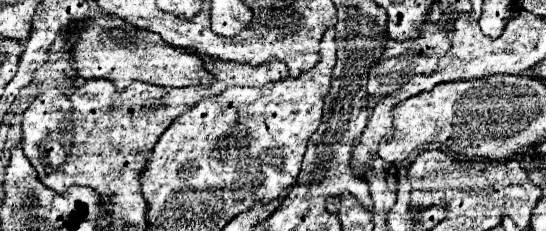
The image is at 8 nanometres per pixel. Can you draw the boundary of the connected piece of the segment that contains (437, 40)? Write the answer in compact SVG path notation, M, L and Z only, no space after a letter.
M426 22L422 26L420 38L416 40L408 40L408 42L396 42L396 40L388 40L386 48L384 48L384 60L378 60L374 64L374 68L370 70L368 78L368 88L370 88L370 96L382 98L392 94L394 90L398 90L402 84L408 82L410 76L416 74L432 74L432 68L436 68L438 58L442 58L448 50L450 50L450 36L446 30L440 30L440 24L434 22Z

